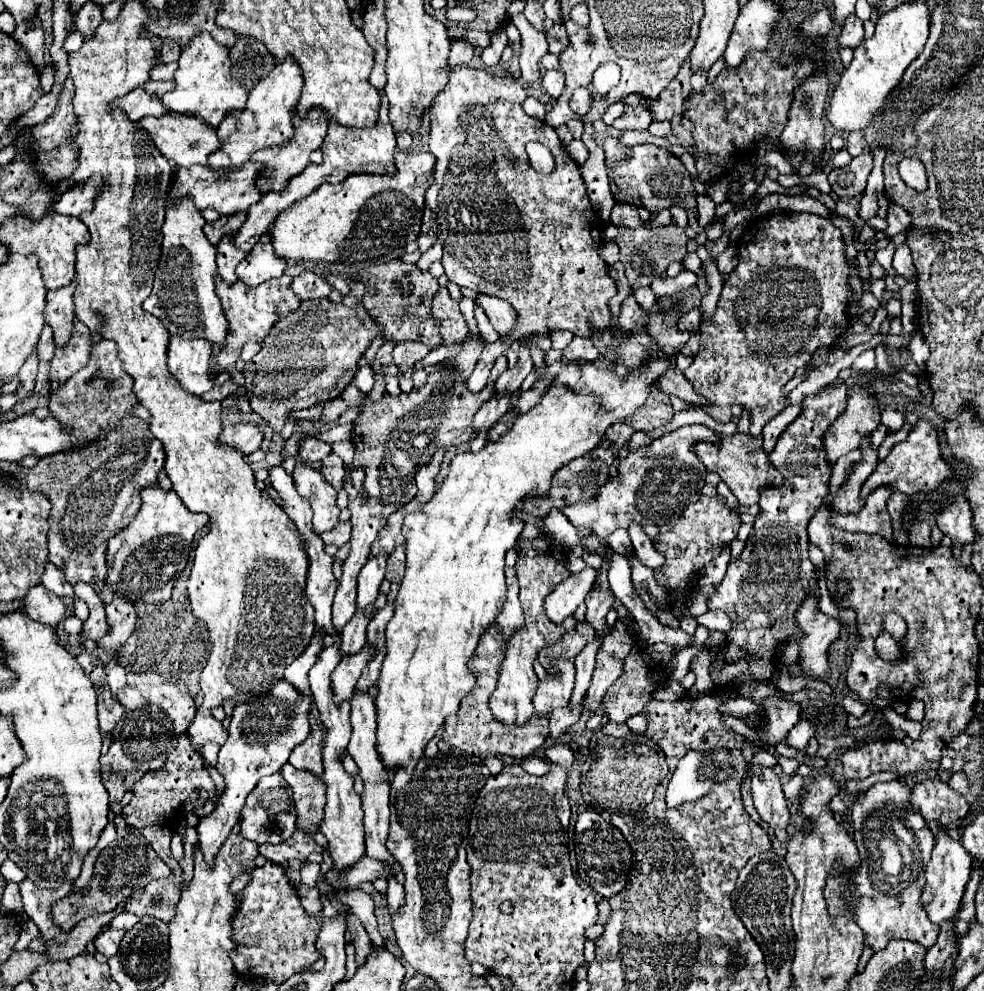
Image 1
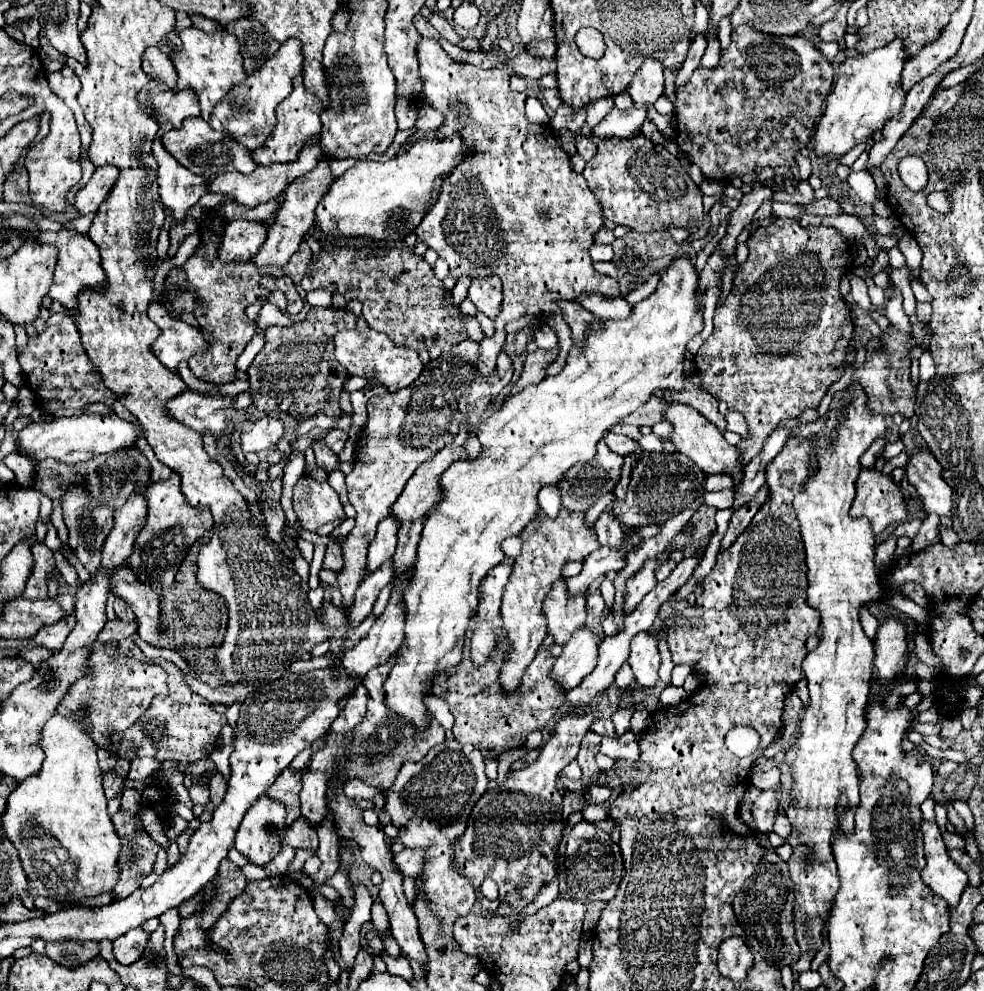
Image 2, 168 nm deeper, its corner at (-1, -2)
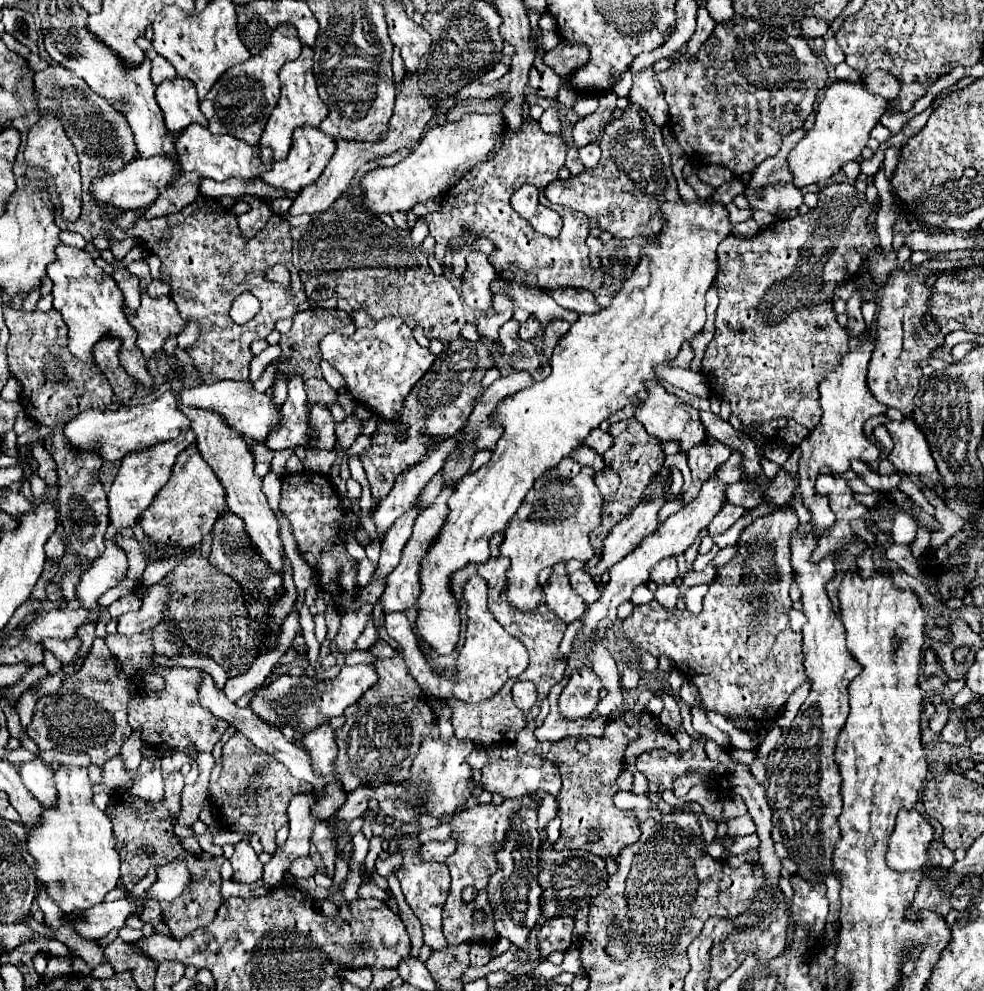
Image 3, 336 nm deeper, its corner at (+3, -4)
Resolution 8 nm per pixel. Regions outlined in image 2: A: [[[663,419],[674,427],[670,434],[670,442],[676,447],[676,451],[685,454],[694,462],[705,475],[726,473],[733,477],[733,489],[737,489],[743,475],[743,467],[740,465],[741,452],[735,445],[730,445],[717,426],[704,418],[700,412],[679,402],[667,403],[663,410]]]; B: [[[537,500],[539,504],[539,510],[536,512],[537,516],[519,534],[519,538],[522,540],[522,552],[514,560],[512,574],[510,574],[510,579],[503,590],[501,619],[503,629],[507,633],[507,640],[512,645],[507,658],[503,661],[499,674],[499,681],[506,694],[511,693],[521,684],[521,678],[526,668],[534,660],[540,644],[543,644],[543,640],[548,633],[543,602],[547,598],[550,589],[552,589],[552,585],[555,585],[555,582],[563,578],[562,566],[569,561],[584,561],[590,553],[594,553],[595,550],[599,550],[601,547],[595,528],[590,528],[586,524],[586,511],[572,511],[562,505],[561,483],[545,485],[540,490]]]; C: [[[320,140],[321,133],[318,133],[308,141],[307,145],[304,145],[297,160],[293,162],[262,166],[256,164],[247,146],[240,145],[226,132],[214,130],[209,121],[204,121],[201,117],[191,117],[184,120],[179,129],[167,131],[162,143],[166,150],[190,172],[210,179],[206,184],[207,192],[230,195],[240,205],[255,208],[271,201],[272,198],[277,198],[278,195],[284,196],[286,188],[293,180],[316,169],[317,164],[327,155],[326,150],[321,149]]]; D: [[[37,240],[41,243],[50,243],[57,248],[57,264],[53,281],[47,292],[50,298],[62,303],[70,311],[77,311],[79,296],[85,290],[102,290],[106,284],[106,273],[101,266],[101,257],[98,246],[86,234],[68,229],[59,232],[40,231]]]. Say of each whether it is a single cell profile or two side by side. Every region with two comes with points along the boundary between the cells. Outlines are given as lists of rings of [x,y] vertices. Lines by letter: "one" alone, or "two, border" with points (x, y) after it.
A: one
B: two, border (561, 504), (554, 516), (550, 516), (542, 509), (539, 509)
C: two, border (259, 165), (247, 174), (233, 169), (215, 174), (209, 178)
D: one

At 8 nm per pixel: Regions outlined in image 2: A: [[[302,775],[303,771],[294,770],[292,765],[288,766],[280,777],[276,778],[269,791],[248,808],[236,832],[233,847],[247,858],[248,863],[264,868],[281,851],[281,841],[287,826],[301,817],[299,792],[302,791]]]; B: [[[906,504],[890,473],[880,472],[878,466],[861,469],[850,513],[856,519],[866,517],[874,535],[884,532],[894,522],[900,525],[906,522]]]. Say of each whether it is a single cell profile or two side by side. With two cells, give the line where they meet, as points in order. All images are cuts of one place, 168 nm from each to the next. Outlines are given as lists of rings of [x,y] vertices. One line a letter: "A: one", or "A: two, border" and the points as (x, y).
A: two, border (265, 794), (279, 801), (284, 807), (286, 812), (284, 825), (286, 827)
B: one

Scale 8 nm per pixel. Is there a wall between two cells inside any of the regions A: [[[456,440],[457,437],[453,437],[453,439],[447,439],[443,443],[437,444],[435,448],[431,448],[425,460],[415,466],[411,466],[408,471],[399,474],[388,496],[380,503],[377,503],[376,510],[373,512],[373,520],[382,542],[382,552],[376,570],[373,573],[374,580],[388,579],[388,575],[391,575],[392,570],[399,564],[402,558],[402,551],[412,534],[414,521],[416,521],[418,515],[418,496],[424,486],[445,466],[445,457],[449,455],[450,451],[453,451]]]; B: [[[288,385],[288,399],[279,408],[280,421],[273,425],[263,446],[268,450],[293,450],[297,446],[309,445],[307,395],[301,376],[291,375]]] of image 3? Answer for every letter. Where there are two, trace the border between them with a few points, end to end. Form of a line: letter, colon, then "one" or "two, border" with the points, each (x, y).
A: two, border (416, 504), (406, 511), (387, 530), (387, 534), (381, 539)
B: one

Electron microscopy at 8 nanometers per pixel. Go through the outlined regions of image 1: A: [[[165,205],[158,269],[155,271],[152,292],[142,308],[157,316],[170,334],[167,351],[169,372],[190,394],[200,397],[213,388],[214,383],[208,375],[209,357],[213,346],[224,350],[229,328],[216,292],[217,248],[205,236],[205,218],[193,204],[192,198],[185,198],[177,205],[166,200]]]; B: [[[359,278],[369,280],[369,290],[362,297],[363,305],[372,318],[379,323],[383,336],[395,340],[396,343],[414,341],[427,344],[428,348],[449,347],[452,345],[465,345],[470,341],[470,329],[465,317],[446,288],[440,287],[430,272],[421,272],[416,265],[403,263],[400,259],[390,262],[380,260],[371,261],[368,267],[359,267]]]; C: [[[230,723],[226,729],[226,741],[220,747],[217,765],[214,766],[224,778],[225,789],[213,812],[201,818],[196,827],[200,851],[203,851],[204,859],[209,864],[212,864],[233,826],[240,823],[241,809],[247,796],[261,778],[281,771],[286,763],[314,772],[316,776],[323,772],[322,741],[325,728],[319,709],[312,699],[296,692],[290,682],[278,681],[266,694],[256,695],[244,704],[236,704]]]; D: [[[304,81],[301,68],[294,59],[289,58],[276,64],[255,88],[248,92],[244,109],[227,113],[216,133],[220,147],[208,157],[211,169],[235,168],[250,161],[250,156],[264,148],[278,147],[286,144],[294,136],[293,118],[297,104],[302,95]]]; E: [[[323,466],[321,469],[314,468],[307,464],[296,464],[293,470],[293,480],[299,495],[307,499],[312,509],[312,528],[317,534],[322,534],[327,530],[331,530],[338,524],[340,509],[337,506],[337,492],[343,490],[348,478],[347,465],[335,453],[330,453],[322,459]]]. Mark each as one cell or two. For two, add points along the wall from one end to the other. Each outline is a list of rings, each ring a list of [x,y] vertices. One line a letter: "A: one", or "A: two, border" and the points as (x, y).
A: two, border (170, 336), (180, 335), (187, 339), (204, 338), (213, 345)
B: two, border (440, 287), (432, 296), (430, 303), (430, 315), (438, 328), (438, 346)
C: two, border (312, 701), (306, 714), (309, 725), (308, 734), (290, 753), (288, 762)
D: one
E: two, border (320, 469), (319, 471), (323, 478), (337, 491)

